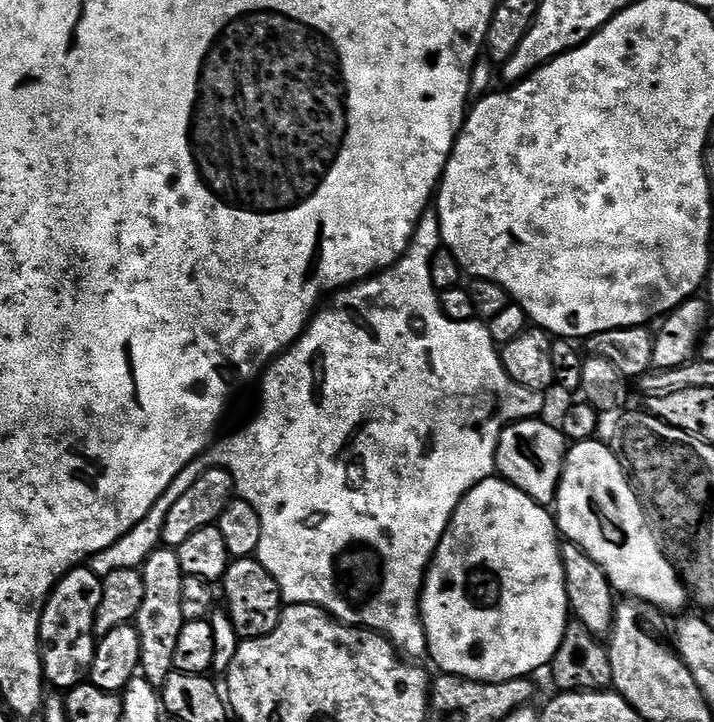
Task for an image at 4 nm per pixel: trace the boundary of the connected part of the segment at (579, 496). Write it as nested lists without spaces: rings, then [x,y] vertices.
[[[600,438],[578,441],[569,447],[564,467],[560,470],[560,485],[556,487],[554,519],[559,535],[567,543],[577,544],[587,556],[598,562],[598,566],[602,566],[606,578],[612,583],[613,592],[641,605],[653,604],[664,612],[685,611],[684,603],[687,605],[690,597],[680,573],[668,559],[640,497],[624,472],[619,456],[609,445],[607,448]]]

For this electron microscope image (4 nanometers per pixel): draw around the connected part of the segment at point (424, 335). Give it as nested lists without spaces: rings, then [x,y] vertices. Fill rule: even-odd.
[[[429,210],[418,222],[412,235],[410,246],[405,250],[404,257],[384,272],[377,272],[371,280],[361,280],[359,284],[351,285],[333,295],[327,301],[328,309],[317,311],[308,321],[308,327],[300,335],[300,339],[277,356],[263,373],[260,384],[260,409],[252,416],[252,421],[245,428],[237,430],[233,436],[228,436],[216,449],[213,447],[212,460],[208,454],[201,454],[166,486],[166,494],[154,502],[150,514],[134,526],[114,546],[102,550],[97,556],[91,557],[92,573],[98,577],[114,574],[114,570],[139,569],[145,558],[153,550],[161,547],[162,530],[166,522],[166,514],[170,514],[170,506],[198,482],[198,478],[206,469],[213,467],[225,468],[232,476],[232,487],[239,499],[250,502],[260,519],[260,541],[255,559],[278,582],[280,596],[285,605],[313,604],[324,612],[354,628],[367,628],[370,632],[379,632],[387,636],[405,657],[422,658],[428,656],[428,639],[424,633],[424,623],[420,620],[420,591],[424,589],[424,576],[432,564],[432,555],[448,531],[448,524],[460,499],[478,482],[489,479],[496,472],[496,442],[500,431],[508,427],[514,420],[531,420],[539,417],[544,408],[545,397],[538,392],[518,386],[506,374],[500,361],[498,346],[490,338],[487,323],[479,319],[466,322],[454,322],[446,318],[440,309],[440,293],[436,291],[430,278],[430,262],[436,252],[441,251],[440,220],[435,211]]]

